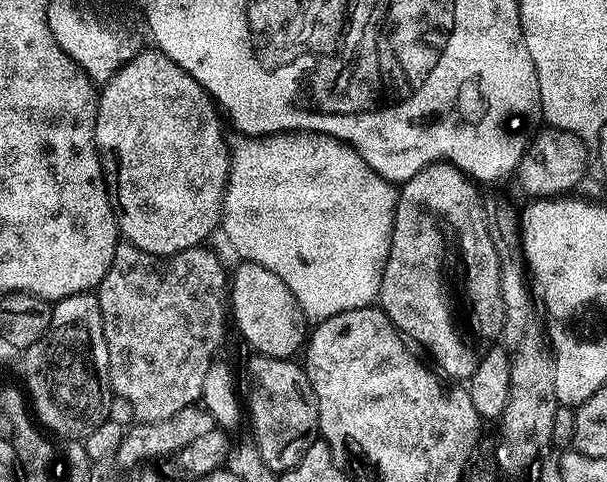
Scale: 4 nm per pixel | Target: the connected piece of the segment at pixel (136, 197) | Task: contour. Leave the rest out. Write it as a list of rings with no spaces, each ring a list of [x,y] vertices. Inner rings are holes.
[[[156,49],[141,51],[137,56],[126,58],[125,64],[120,67],[111,78],[100,88],[97,96],[97,116],[95,117],[95,129],[93,140],[97,146],[97,155],[101,159],[101,171],[105,174],[105,188],[109,190],[109,201],[113,204],[113,216],[117,218],[118,232],[123,236],[124,242],[135,245],[152,255],[168,257],[179,253],[183,249],[202,246],[205,238],[214,230],[218,230],[221,222],[221,198],[225,195],[225,182],[229,179],[229,152],[230,146],[221,136],[221,121],[214,100],[171,57]]]

